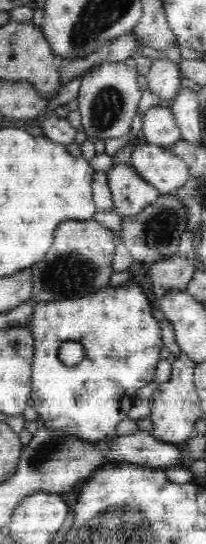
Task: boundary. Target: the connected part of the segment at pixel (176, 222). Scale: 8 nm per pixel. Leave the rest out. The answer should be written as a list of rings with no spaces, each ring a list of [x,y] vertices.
[[[170,194],[161,195],[136,217],[122,219],[122,230],[116,232],[116,236],[118,242],[130,251],[133,261],[152,264],[179,253],[180,238],[185,233],[187,233],[186,205],[180,198]]]

